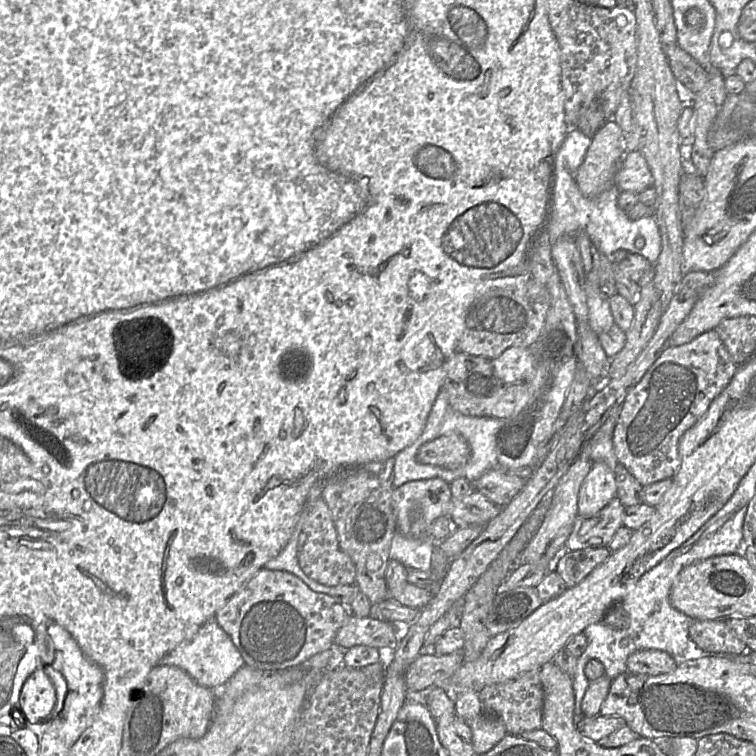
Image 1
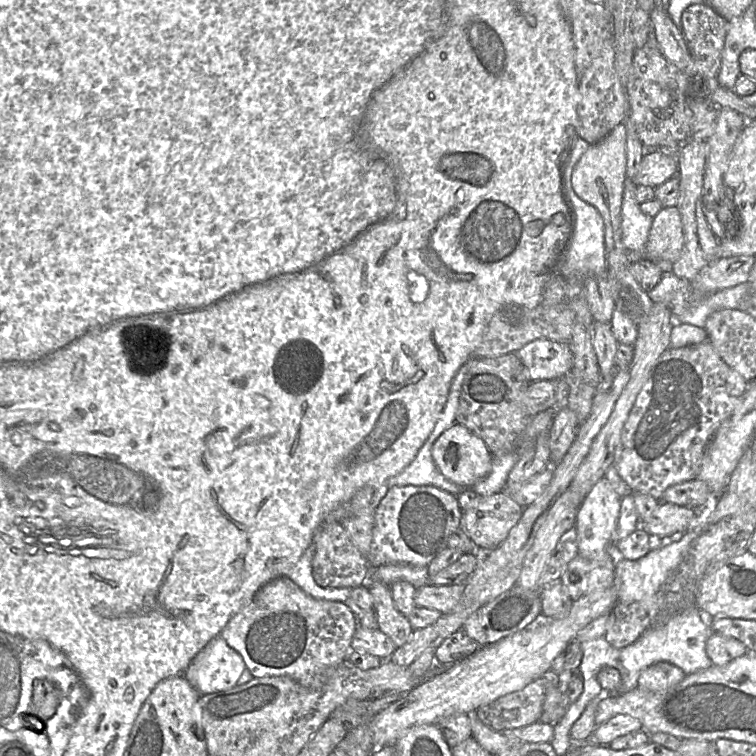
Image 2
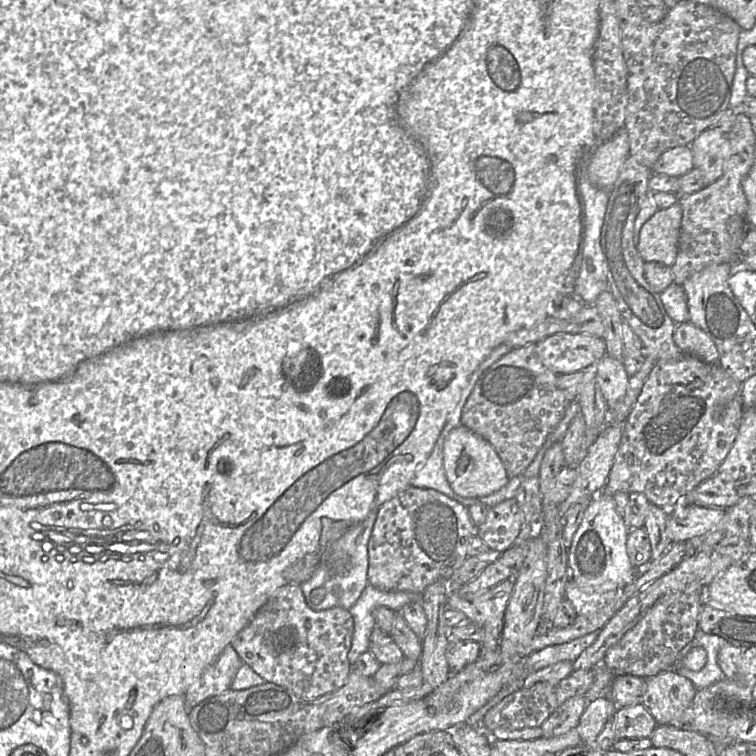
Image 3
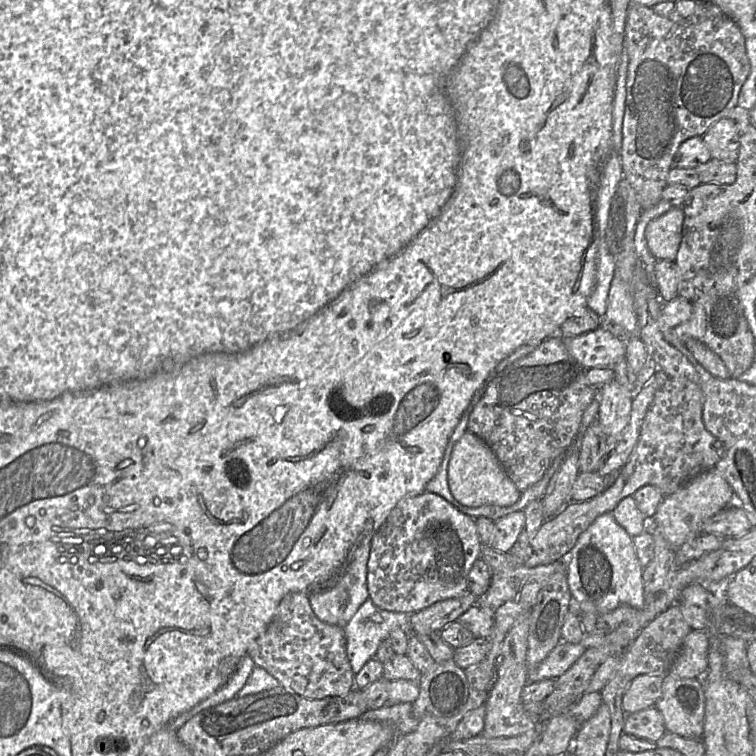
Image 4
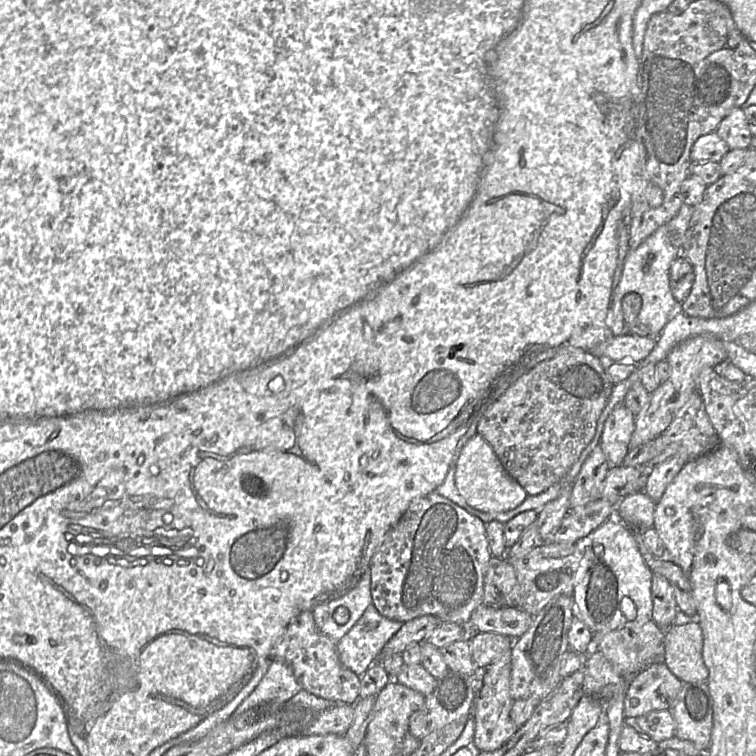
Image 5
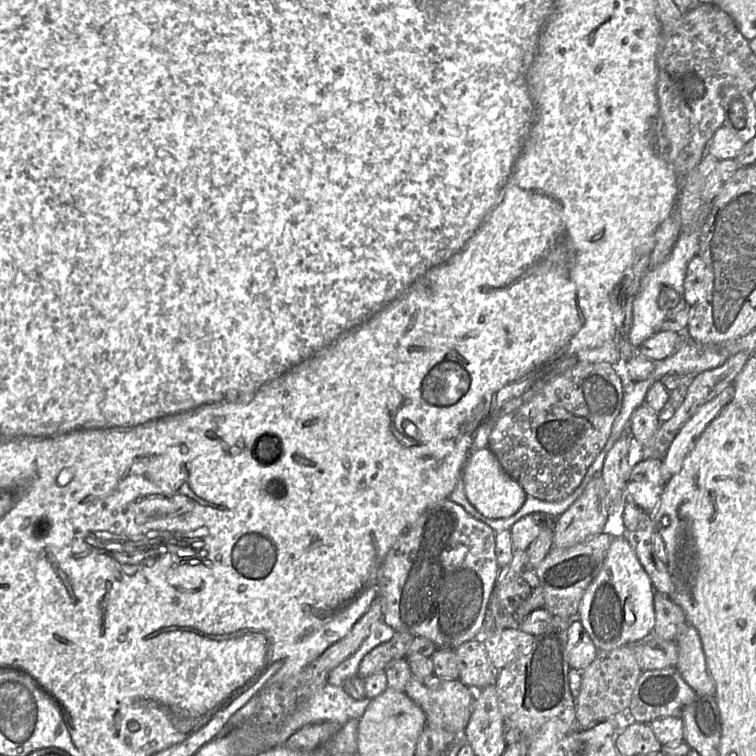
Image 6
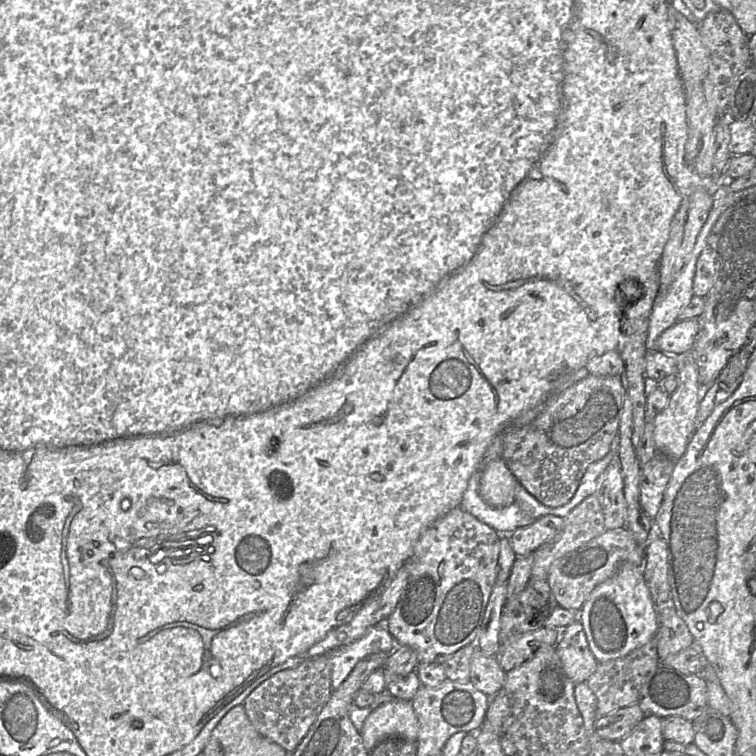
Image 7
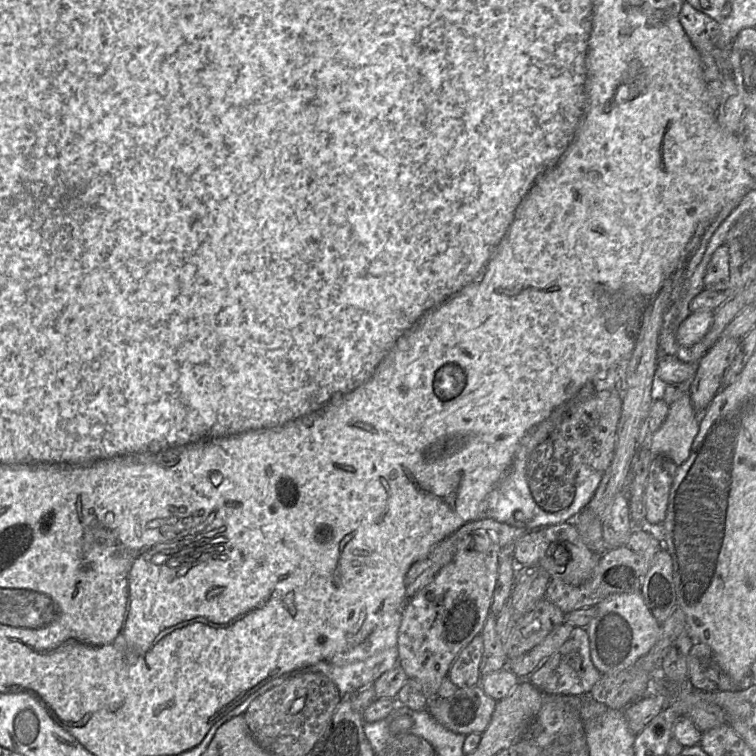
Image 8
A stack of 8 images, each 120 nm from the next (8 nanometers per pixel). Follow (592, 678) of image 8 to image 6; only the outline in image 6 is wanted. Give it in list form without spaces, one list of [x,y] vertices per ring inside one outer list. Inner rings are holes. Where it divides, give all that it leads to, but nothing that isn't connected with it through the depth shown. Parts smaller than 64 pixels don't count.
[[[577,617],[570,621],[567,652],[571,669],[579,672],[587,668],[597,656],[598,649]]]

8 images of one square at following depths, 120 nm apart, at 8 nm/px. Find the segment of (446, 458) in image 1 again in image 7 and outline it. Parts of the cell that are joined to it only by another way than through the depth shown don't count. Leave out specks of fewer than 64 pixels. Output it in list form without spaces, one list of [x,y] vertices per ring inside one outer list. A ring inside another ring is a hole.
[[[503,459],[485,461],[480,469],[480,477],[479,494],[489,506],[503,508],[514,502],[519,482]]]

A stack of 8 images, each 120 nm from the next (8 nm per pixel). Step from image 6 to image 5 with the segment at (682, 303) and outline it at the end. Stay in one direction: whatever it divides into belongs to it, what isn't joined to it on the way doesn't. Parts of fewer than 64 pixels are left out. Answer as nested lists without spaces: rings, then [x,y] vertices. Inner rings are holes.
[[[683,203],[677,215],[666,224],[660,226],[647,237],[635,250],[628,252],[625,257],[621,278],[613,290],[612,304],[608,318],[608,327],[614,336],[636,334],[640,336],[657,337],[665,324],[671,319],[681,303],[677,302],[671,292],[669,270],[672,262],[679,257],[684,235],[689,226],[694,211],[693,205]]]

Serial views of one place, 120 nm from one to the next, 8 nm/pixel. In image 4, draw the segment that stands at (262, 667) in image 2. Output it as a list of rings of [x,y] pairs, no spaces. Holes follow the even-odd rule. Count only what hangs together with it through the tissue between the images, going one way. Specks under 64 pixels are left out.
[[[291,592],[280,601],[276,613],[264,631],[248,648],[248,656],[256,666],[264,668],[287,690],[308,699],[345,696],[354,687],[354,673],[346,654],[344,628],[322,622],[312,611],[308,594]]]

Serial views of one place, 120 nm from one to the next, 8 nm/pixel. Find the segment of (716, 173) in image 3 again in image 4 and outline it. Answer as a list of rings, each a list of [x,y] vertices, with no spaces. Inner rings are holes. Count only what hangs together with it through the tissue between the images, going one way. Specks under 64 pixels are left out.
[[[722,118],[702,136],[713,159],[736,163],[740,149],[740,134],[735,123]]]

